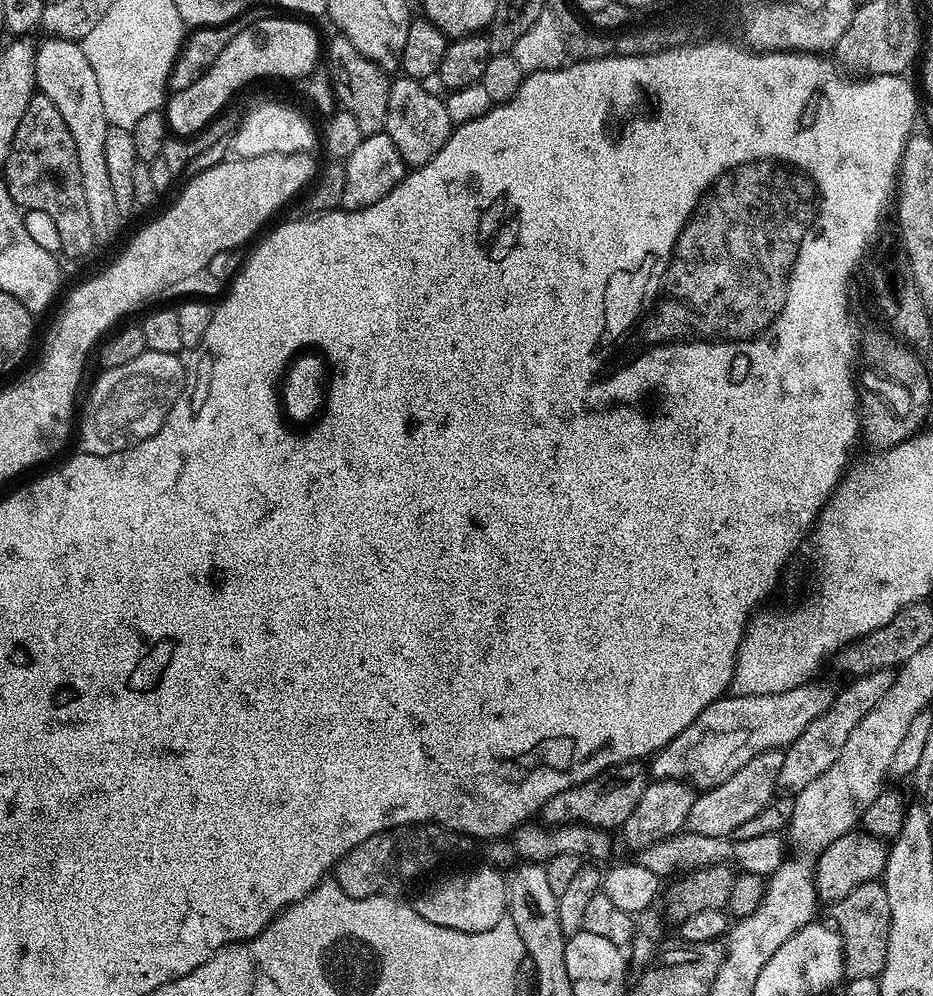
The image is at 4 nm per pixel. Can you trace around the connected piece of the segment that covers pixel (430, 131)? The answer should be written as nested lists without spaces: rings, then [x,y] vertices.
[[[397,75],[396,80],[391,81],[390,102],[386,102],[386,122],[384,131],[398,146],[398,152],[402,154],[405,165],[409,169],[421,168],[450,138],[454,127],[450,114],[446,114],[446,106],[443,99],[435,96],[427,87],[427,83],[412,79],[411,76]]]

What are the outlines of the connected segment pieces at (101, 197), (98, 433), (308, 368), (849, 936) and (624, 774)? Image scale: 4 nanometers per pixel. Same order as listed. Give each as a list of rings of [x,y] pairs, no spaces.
[[[44,38],[36,50],[36,86],[37,89],[62,114],[62,122],[74,138],[74,150],[78,154],[78,170],[82,174],[82,195],[86,198],[86,210],[90,214],[90,226],[97,241],[103,242],[112,232],[118,213],[114,206],[114,194],[110,191],[110,178],[106,171],[106,156],[102,154],[102,145],[106,142],[106,130],[109,125],[103,114],[101,95],[98,94],[97,79],[87,62],[79,43],[74,40]]]
[[[144,351],[134,358],[134,362],[126,362],[126,366],[114,366],[101,371],[101,376],[92,384],[88,392],[88,401],[84,404],[84,421],[79,421],[80,444],[84,452],[95,456],[109,456],[127,448],[133,448],[138,442],[150,438],[166,422],[174,402],[178,402],[180,392],[184,389],[186,364],[177,354],[158,354]]]
[[[315,342],[296,344],[276,371],[276,380],[272,380],[272,404],[276,404],[274,422],[279,422],[284,432],[295,434],[296,440],[312,436],[312,432],[320,428],[324,416],[328,416],[328,403],[332,401],[332,387],[335,384],[336,364],[332,364],[328,348]]]
[[[874,879],[858,886],[858,890],[850,890],[846,898],[831,905],[830,912],[831,923],[842,938],[845,977],[848,980],[879,977],[886,962],[886,946],[890,934],[890,898],[886,898],[883,883]]]
[[[643,763],[617,764],[598,773],[585,784],[568,788],[563,794],[554,794],[554,798],[550,798],[542,809],[543,823],[548,826],[587,824],[590,828],[623,829],[626,818],[630,818],[634,806],[638,806],[638,798],[642,798],[642,790],[646,790],[649,783],[650,772]]]

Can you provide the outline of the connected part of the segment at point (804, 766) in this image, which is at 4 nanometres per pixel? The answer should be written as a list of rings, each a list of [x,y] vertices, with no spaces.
[[[887,668],[865,676],[857,676],[848,682],[844,689],[839,689],[836,692],[836,701],[829,706],[826,714],[814,718],[814,722],[810,722],[810,726],[806,726],[806,730],[798,734],[796,741],[783,749],[784,761],[778,774],[779,787],[783,791],[785,788],[789,794],[795,794],[802,790],[802,786],[810,786],[814,778],[819,778],[838,758],[838,754],[842,754],[842,746],[846,746],[846,738],[850,738],[854,726],[858,726],[858,722],[862,722],[862,718],[866,718],[866,714],[870,714],[870,710],[878,706],[882,694],[890,690],[893,679],[893,669]]]

